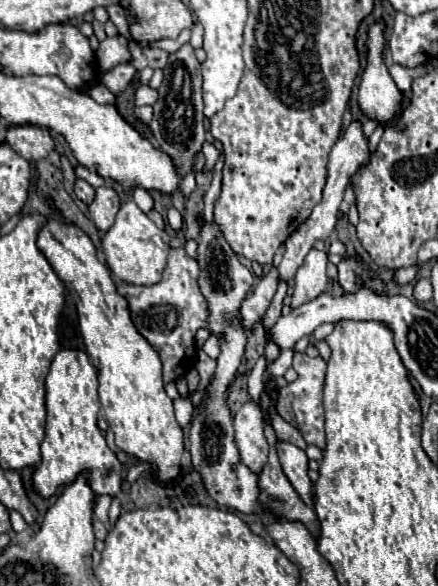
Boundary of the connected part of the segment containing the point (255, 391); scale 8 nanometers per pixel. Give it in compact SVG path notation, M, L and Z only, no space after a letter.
M260 355L260 359L256 361L256 365L254 365L254 369L248 377L248 393L250 393L250 397L256 405L260 405L260 399L262 399L262 393L264 393L264 385L262 385L264 371L266 371L266 357Z

